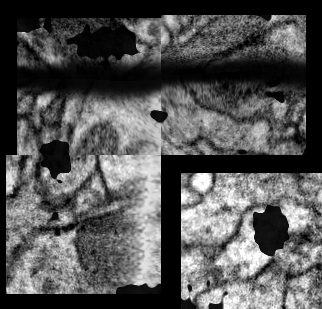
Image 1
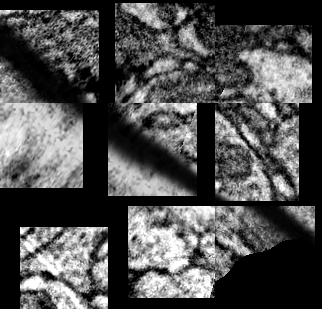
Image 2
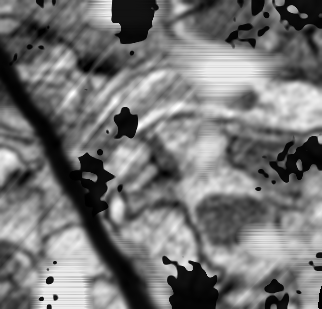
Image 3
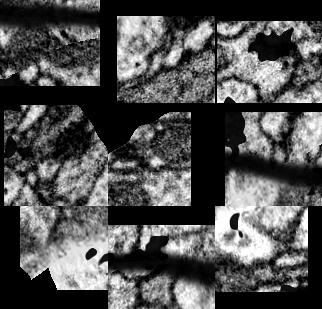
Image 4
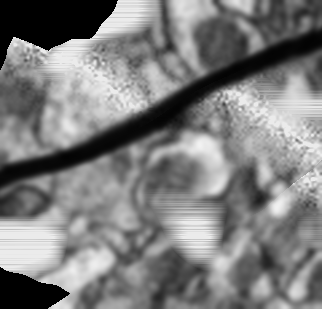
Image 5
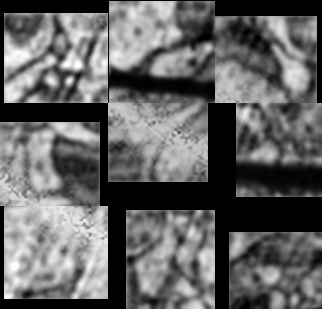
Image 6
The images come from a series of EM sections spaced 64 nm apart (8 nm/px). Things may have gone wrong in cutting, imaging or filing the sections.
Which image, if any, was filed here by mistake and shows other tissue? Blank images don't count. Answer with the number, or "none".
none

